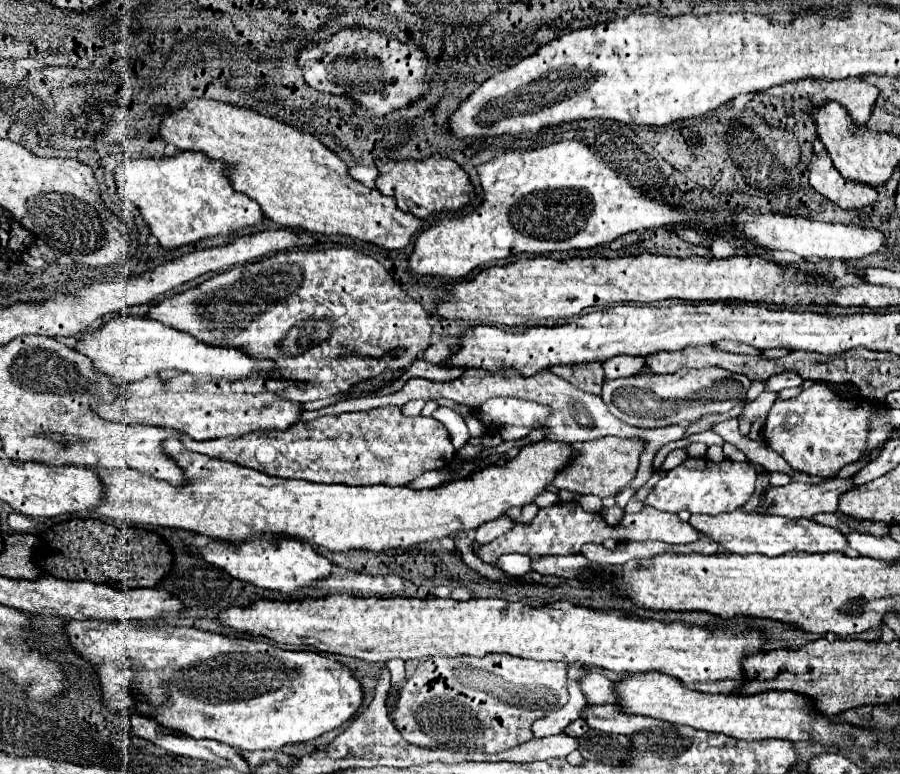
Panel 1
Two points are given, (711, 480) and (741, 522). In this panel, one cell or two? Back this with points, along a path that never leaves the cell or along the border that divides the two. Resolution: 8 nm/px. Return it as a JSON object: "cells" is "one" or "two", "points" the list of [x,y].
{"cells":"two","points":[[692,514],[706,514],[714,516],[719,515],[720,513],[736,511],[736,509],[741,508]]}

